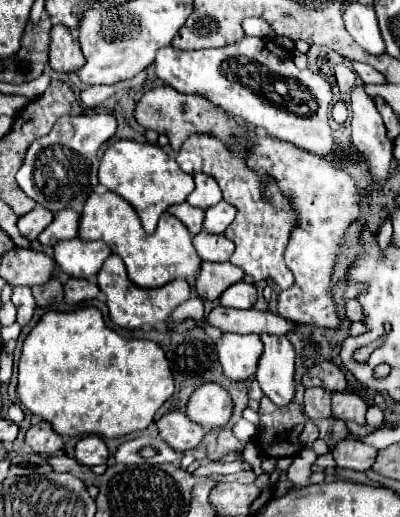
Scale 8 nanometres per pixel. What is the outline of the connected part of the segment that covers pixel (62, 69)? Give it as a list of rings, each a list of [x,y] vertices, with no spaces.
[[[63,25],[51,27],[49,65],[53,71],[59,71],[59,73],[71,73],[83,67],[83,53],[81,53],[77,35],[69,27],[63,27]]]

